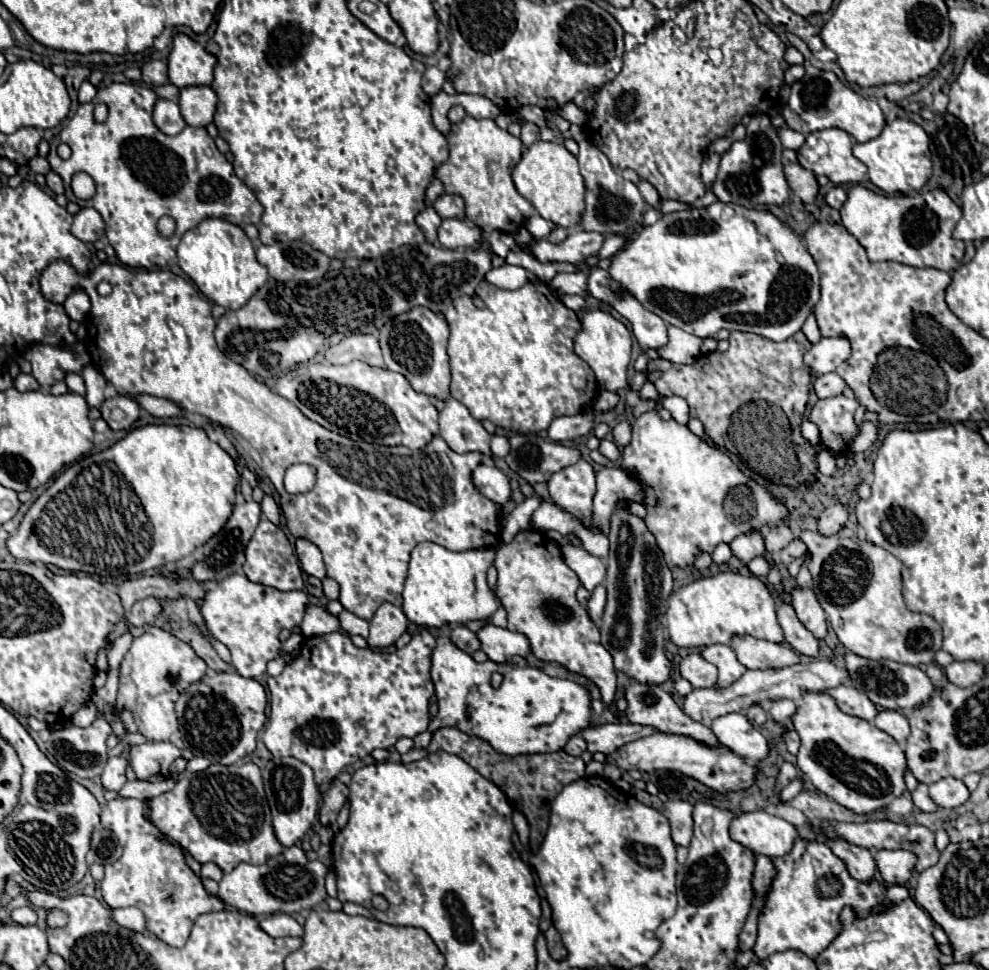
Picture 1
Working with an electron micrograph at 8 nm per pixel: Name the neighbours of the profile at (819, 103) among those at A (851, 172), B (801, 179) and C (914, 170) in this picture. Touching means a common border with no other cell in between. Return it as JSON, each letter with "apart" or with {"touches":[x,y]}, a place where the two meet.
{"A":{"touches":[834,127]},"B":"apart","C":{"touches":[872,138]}}

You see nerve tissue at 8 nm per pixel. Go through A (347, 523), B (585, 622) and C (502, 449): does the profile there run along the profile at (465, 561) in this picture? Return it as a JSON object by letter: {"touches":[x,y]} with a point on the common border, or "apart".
{"A":{"touches":[441,546]},"B":{"touches":[495,596]},"C":"apart"}

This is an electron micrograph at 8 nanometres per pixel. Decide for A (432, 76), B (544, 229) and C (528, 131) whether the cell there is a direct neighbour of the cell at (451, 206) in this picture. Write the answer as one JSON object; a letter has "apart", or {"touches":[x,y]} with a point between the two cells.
{"A":"apart","B":"apart","C":"apart"}

